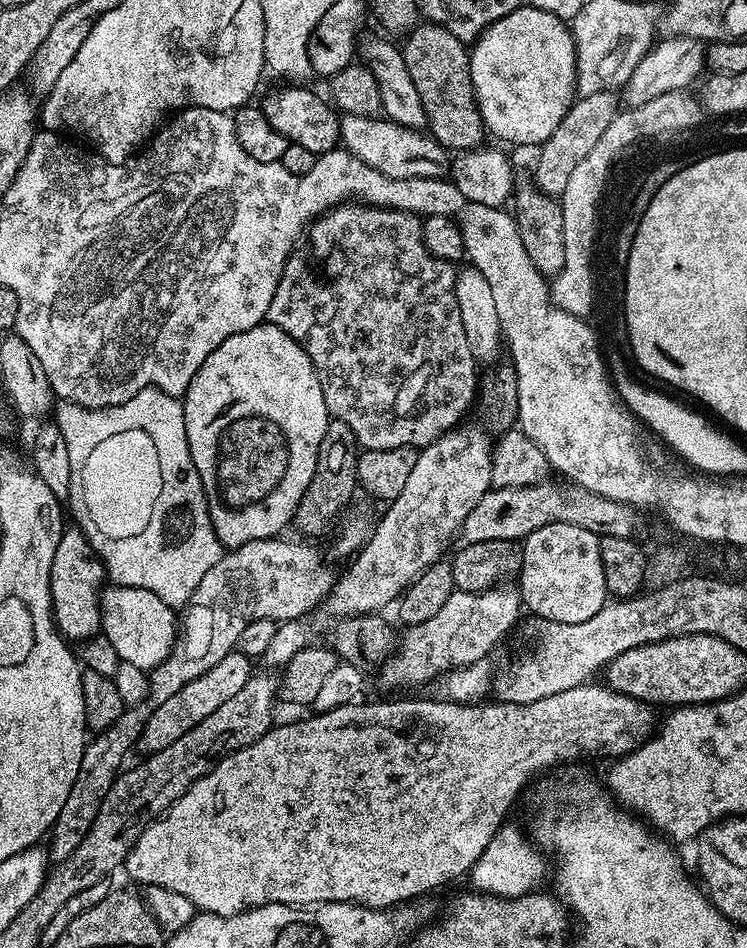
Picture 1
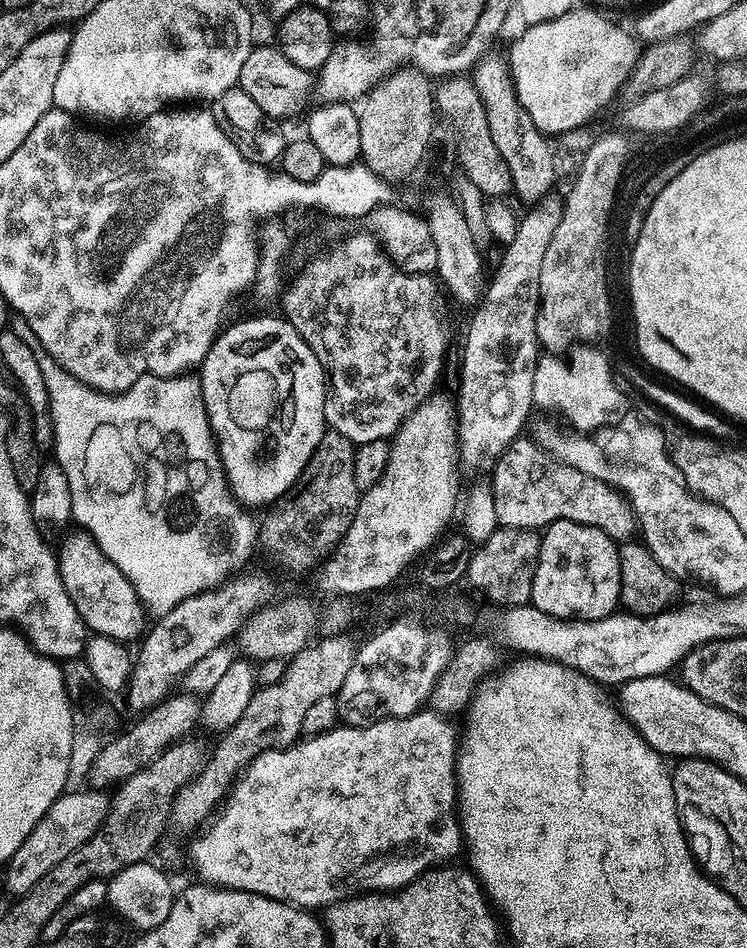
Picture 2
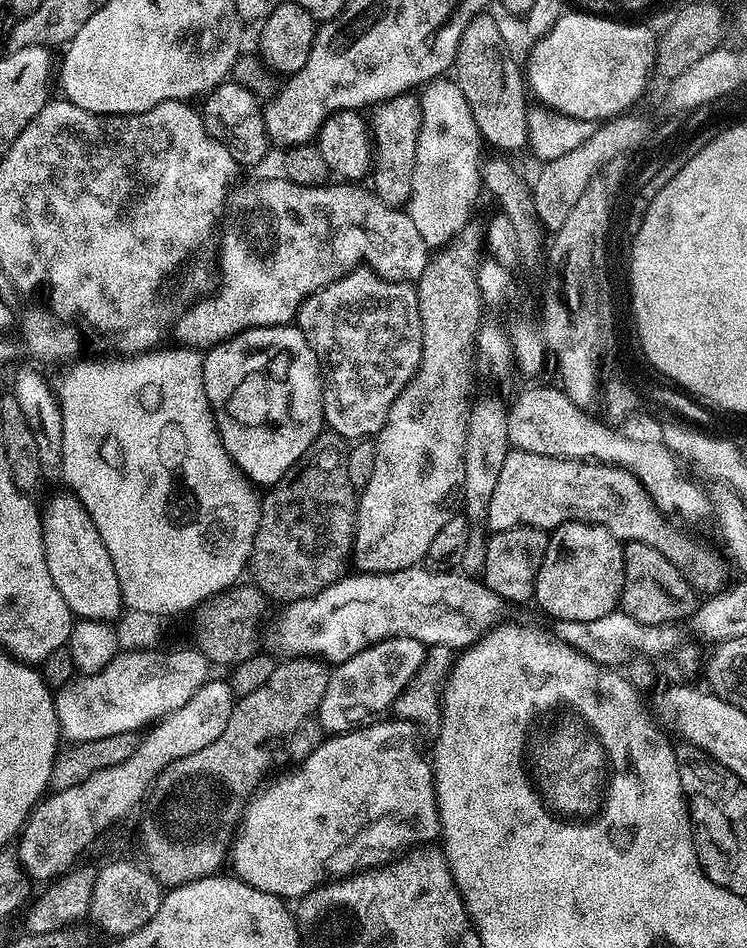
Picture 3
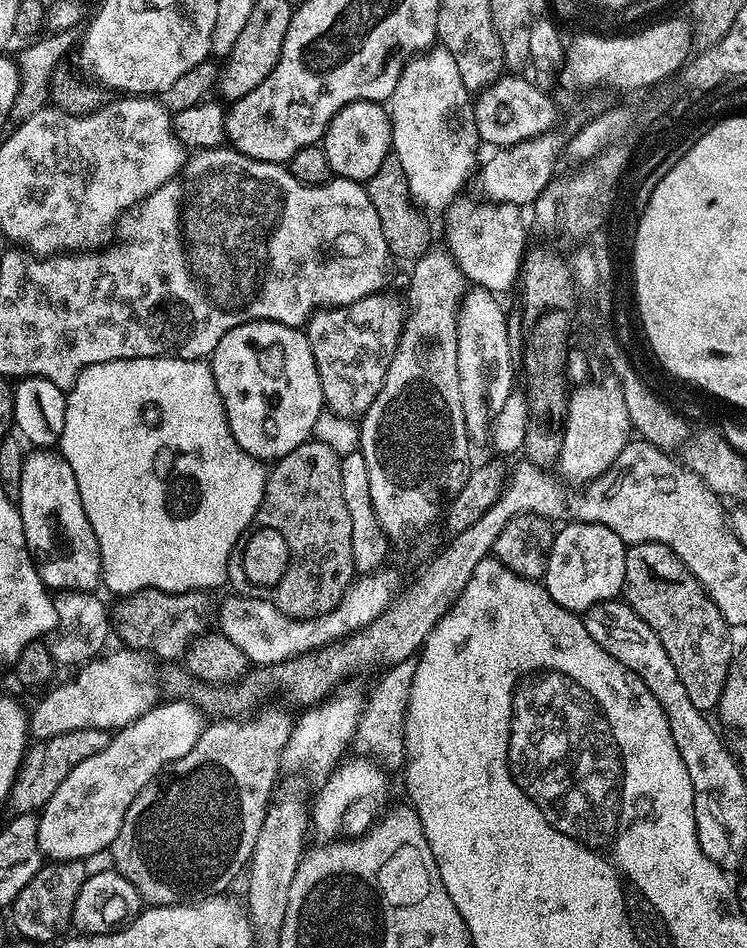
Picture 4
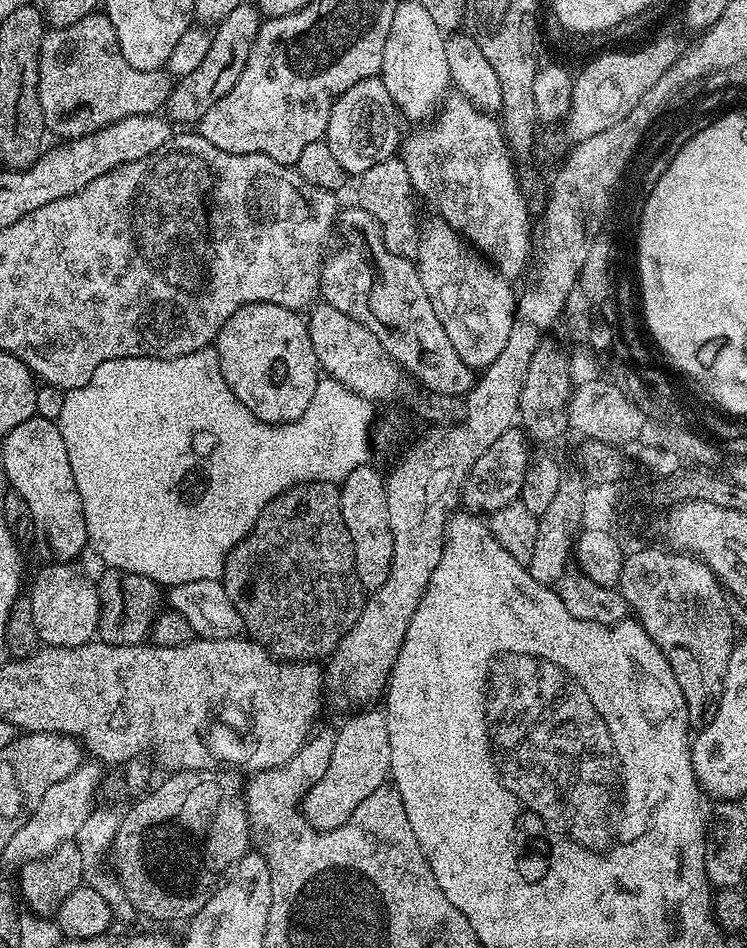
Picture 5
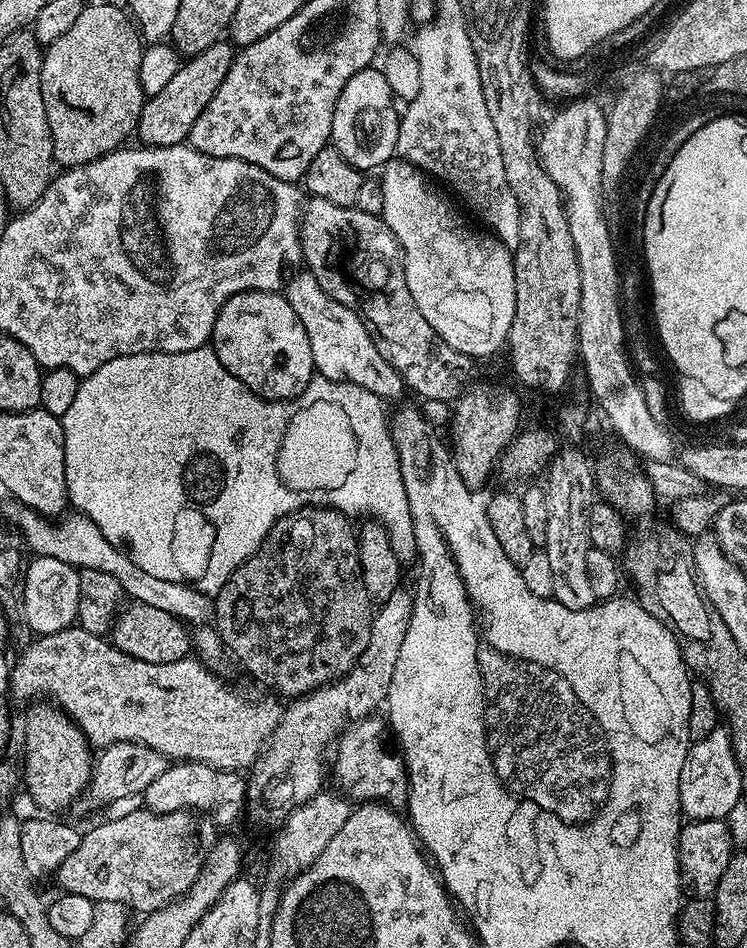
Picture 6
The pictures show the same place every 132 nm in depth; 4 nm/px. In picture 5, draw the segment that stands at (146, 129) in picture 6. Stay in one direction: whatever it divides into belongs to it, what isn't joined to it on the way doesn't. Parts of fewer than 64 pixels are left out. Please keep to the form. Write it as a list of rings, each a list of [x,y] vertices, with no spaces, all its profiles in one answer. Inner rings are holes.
[[[241,2],[226,14],[226,18],[215,25],[210,50],[206,58],[200,63],[198,70],[179,77],[175,83],[173,92],[168,98],[166,116],[168,120],[180,124],[199,125],[202,114],[218,102],[218,98],[226,98],[230,90],[234,90],[234,84],[238,78],[242,78],[242,70],[246,69],[250,50],[254,46],[254,40],[258,36],[262,23],[262,13],[255,3]]]

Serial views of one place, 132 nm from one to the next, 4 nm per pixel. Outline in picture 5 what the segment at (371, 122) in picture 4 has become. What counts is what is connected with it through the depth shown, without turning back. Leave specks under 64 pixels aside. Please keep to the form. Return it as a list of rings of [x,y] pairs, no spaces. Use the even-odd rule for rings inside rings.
[[[371,76],[336,97],[330,110],[326,139],[343,171],[361,174],[397,155],[402,144],[400,124],[402,120],[396,103],[390,98],[390,90],[386,90],[379,76]]]

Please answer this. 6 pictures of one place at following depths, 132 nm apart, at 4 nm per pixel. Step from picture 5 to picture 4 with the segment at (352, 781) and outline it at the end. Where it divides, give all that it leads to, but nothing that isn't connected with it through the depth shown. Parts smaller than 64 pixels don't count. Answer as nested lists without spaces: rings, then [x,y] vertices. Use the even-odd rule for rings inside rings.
[[[404,659],[391,665],[373,688],[361,707],[360,718],[356,723],[353,747],[362,753],[359,755],[372,759],[387,771],[401,769],[404,763],[403,750],[403,713],[406,707],[406,693],[412,685],[414,671],[417,670],[417,659]]]

